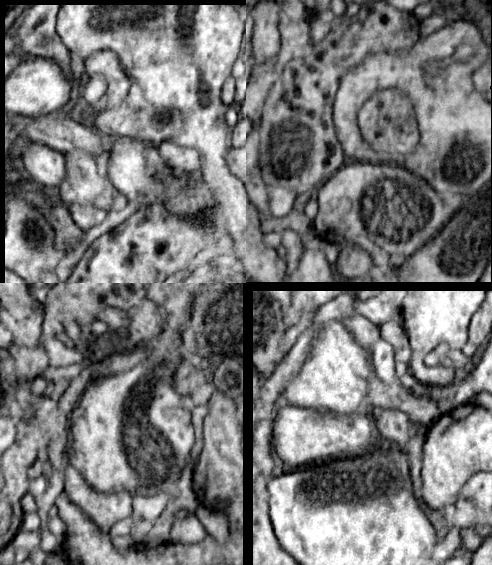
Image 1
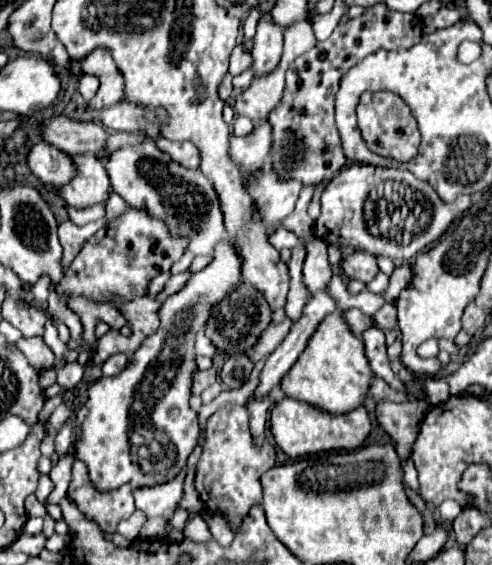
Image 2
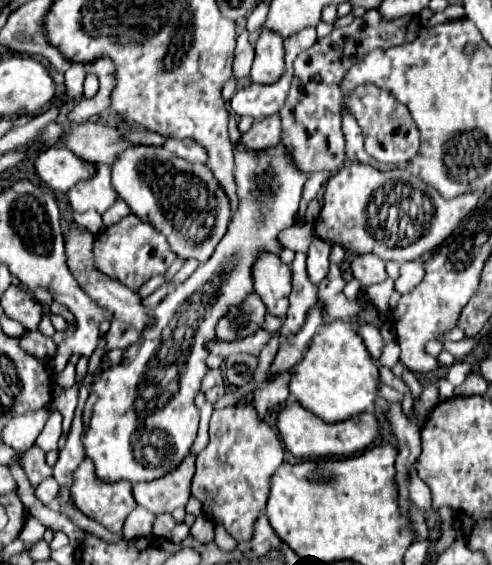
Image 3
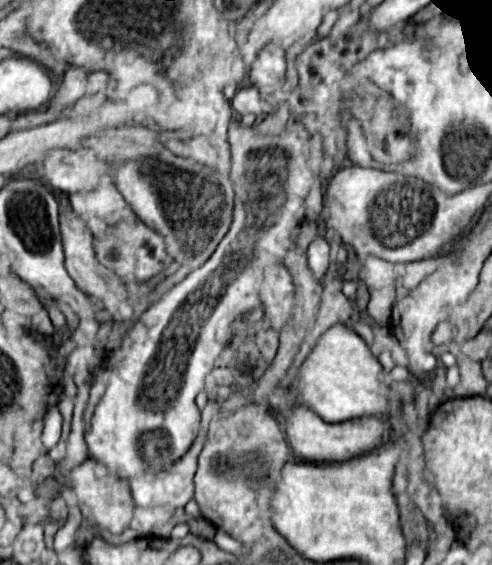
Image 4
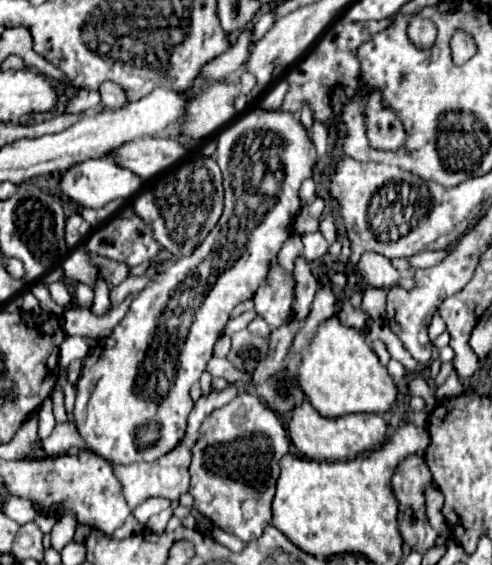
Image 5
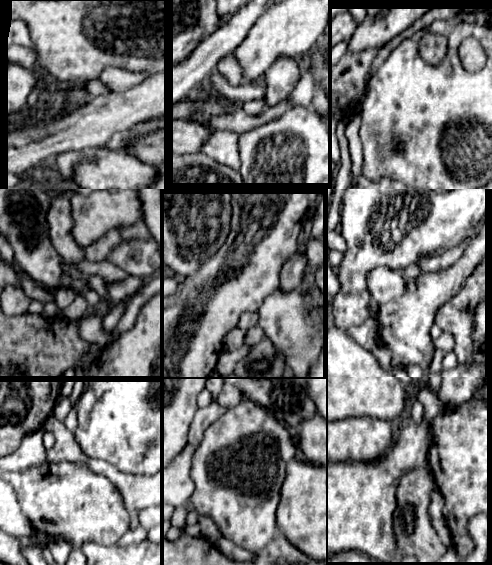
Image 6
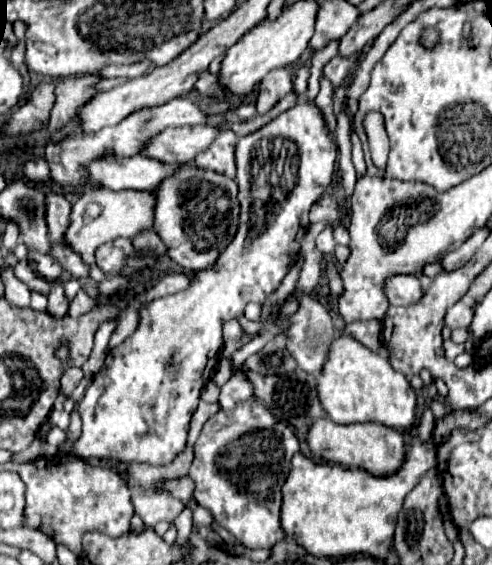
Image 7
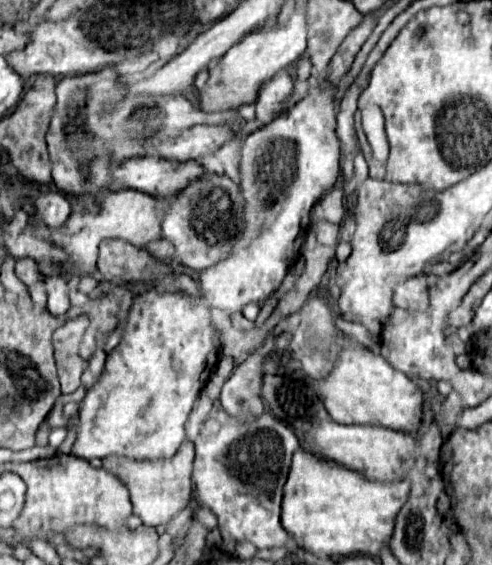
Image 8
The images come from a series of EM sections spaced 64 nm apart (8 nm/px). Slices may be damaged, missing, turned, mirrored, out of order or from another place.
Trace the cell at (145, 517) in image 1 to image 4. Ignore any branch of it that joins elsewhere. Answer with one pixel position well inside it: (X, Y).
(174, 488)

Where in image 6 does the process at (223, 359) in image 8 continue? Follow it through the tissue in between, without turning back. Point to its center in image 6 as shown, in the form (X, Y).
(215, 383)

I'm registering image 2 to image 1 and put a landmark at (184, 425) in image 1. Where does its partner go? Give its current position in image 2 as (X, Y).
(187, 425)

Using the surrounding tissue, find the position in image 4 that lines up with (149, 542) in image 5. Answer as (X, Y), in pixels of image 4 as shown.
(154, 548)

